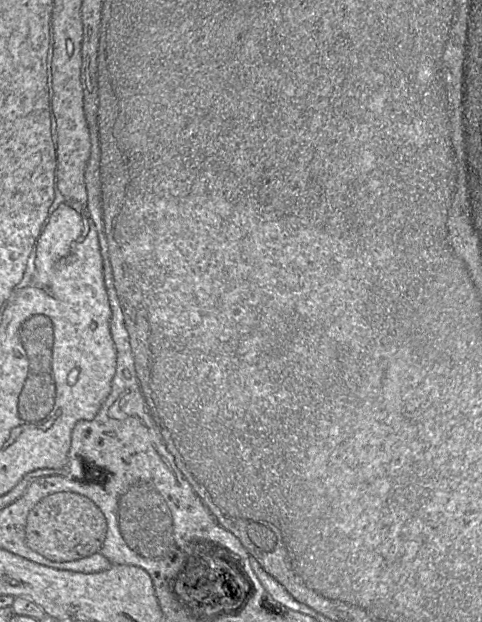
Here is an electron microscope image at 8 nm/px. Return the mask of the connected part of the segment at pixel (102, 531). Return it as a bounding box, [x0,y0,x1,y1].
[25,491,107,562]

